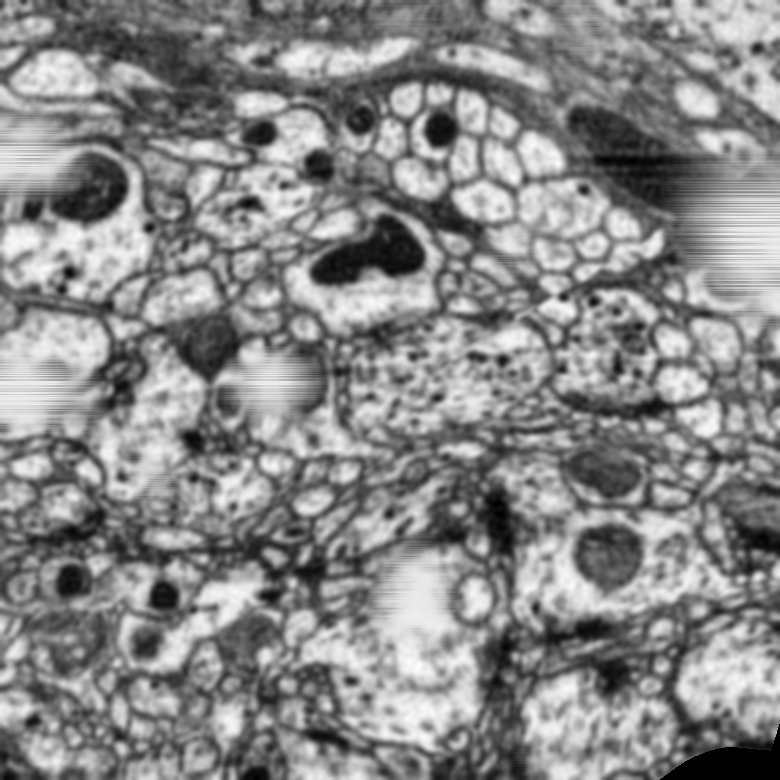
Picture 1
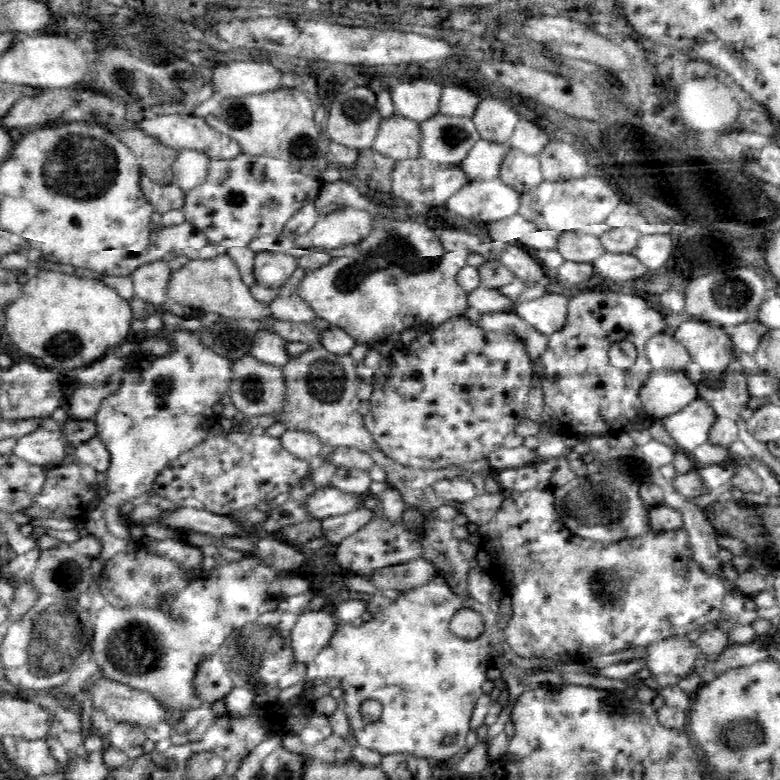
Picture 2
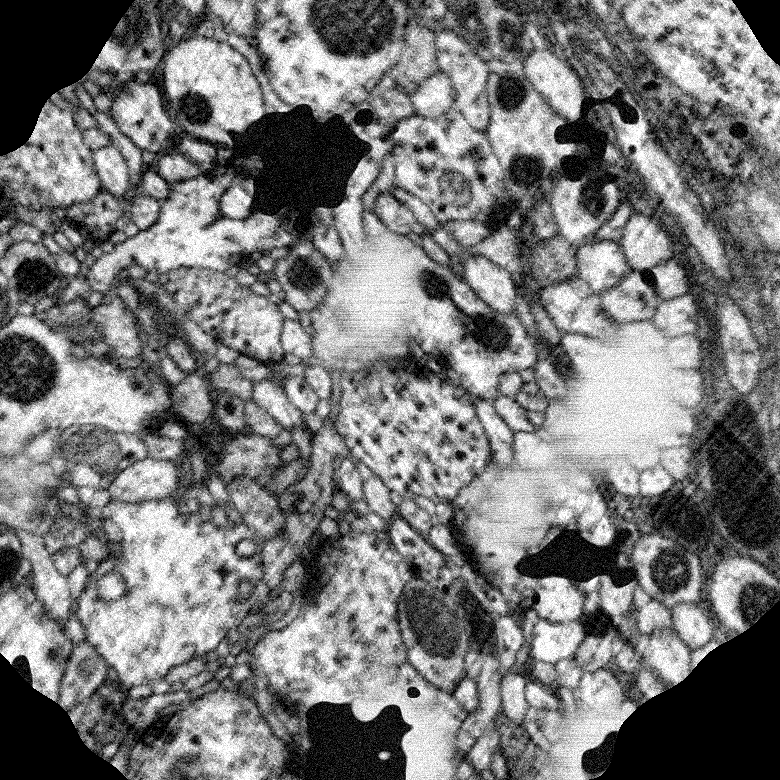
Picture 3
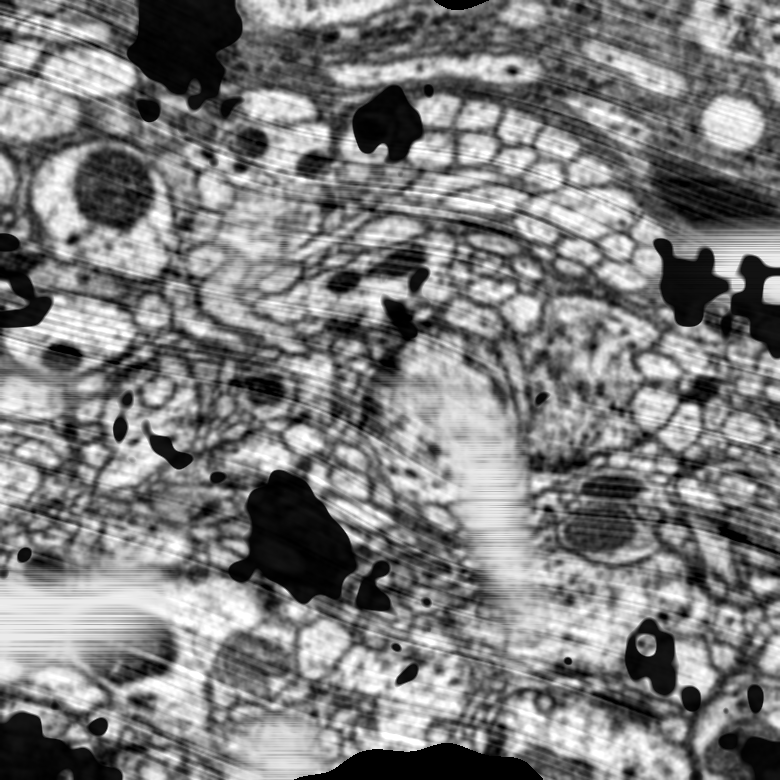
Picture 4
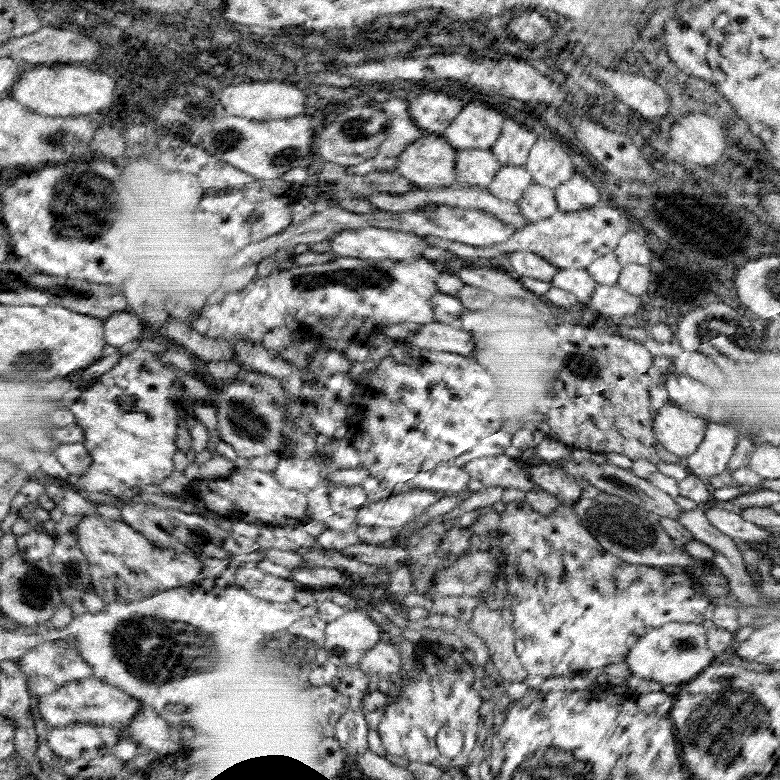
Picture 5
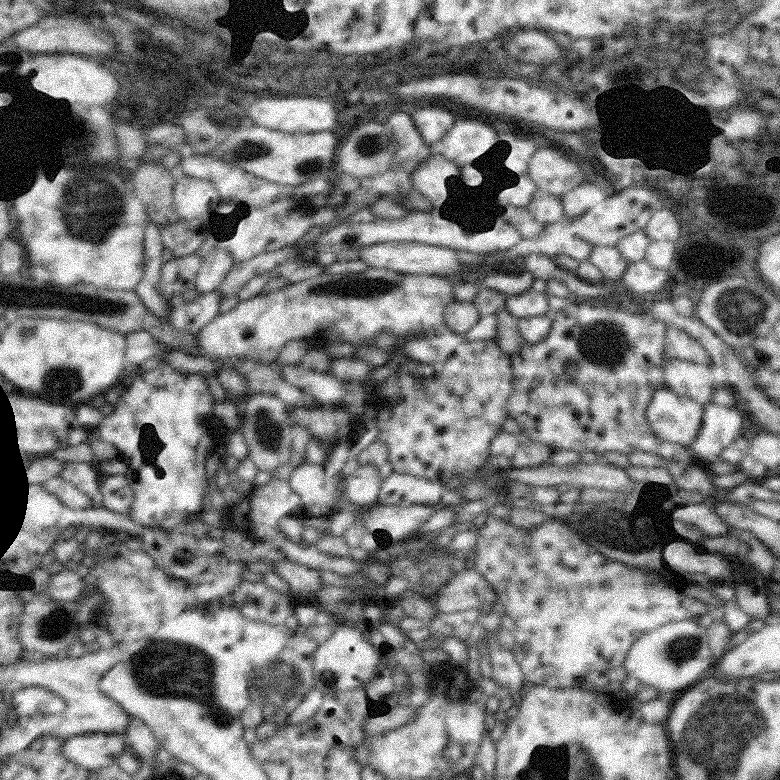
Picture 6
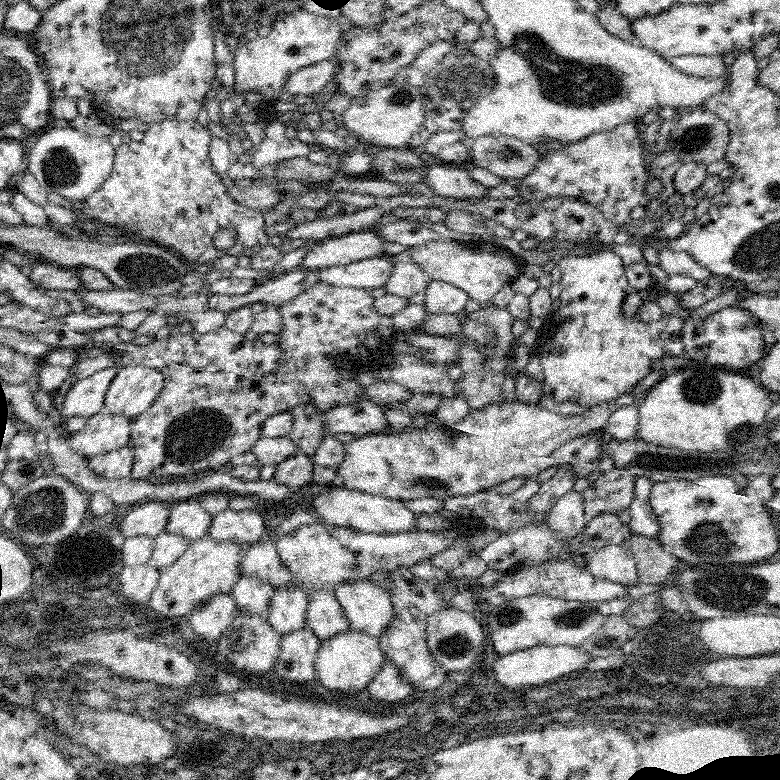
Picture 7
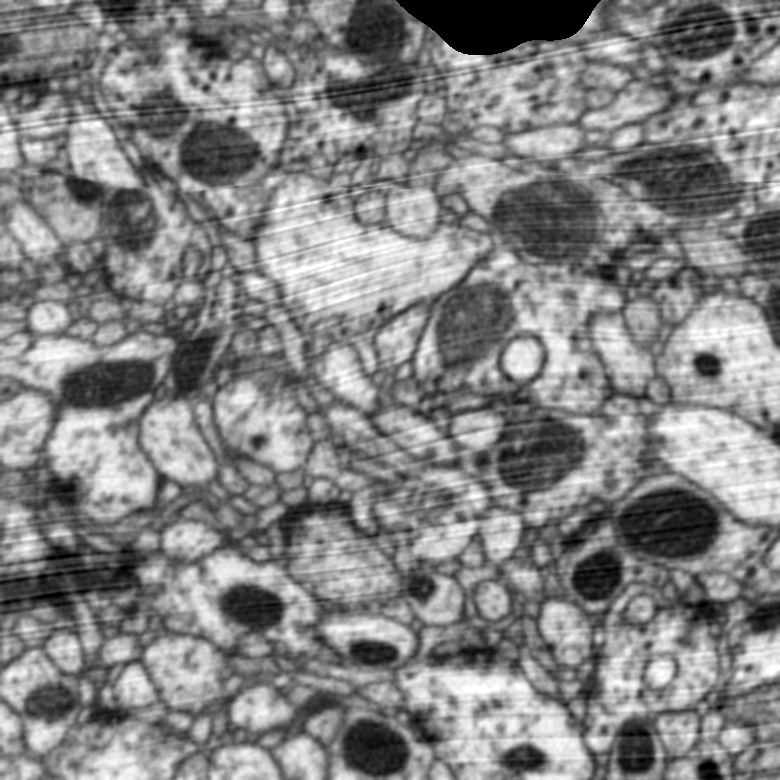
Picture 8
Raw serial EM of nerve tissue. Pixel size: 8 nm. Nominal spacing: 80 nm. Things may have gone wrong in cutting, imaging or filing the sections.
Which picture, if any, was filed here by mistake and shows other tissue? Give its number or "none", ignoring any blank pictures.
8

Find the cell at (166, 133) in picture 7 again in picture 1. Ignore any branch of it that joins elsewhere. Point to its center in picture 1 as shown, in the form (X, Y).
(576, 566)

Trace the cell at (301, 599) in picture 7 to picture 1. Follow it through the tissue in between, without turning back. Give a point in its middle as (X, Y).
(467, 153)

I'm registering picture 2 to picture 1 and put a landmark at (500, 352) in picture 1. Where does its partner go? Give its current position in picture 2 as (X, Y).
(489, 362)

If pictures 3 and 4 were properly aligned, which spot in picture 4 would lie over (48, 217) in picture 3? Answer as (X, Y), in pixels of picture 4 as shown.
(14, 516)

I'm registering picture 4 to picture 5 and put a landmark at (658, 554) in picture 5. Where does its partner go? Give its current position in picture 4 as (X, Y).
(644, 554)

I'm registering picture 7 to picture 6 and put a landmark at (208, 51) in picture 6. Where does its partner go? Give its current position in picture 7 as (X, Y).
(645, 700)

